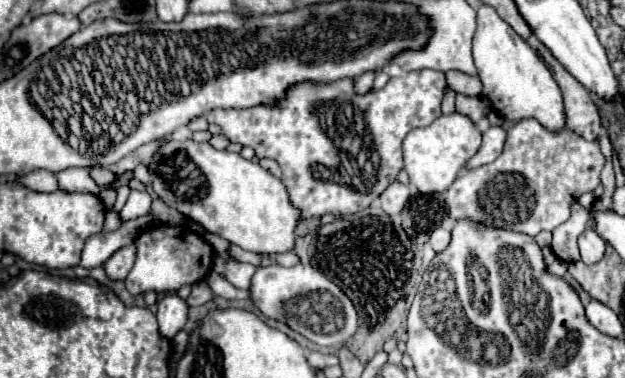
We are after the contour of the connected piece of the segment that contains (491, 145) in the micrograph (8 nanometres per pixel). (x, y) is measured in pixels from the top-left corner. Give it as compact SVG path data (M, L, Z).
M502 126L488 128L482 138L482 148L478 150L476 158L472 158L472 162L468 162L468 168L476 168L482 164L494 162L500 156L500 152L504 150L504 144L506 144L506 130Z

